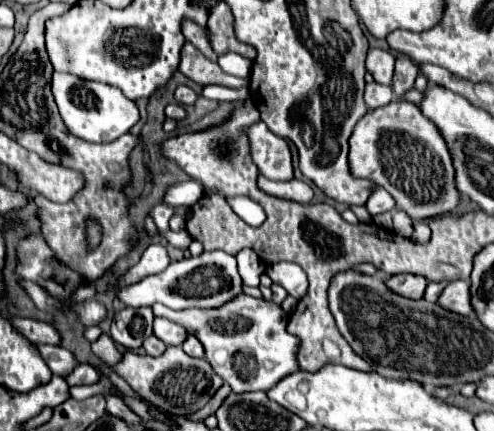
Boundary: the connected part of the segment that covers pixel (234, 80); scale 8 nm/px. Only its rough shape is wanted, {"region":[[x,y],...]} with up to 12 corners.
{"region":[[191,43],[179,71],[199,85],[249,87],[249,77],[223,73]]}

